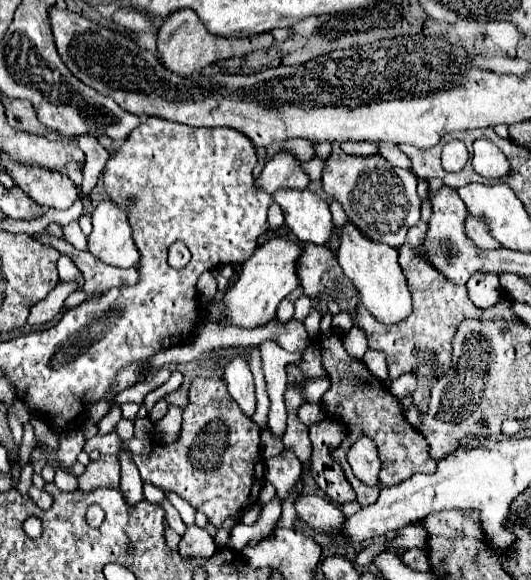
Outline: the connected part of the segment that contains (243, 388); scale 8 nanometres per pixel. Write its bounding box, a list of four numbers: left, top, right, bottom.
[223,355,255,417]

